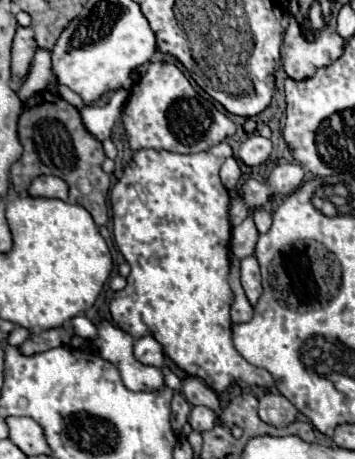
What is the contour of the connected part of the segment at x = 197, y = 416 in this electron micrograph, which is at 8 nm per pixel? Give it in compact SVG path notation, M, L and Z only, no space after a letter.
M196 405L190 411L188 423L192 425L192 429L196 429L196 431L202 433L202 431L208 431L208 429L214 427L214 419L216 419L216 411L210 411L210 407Z

